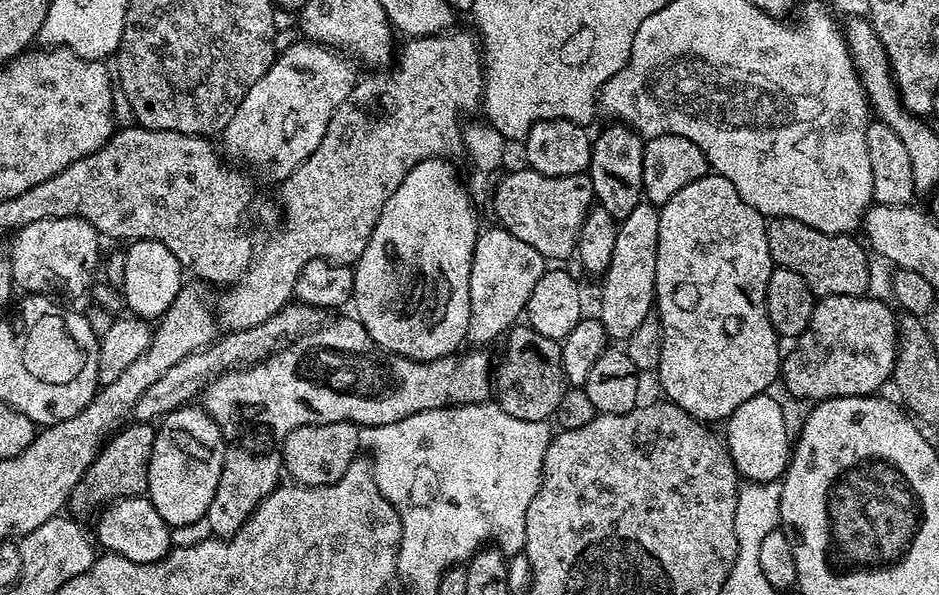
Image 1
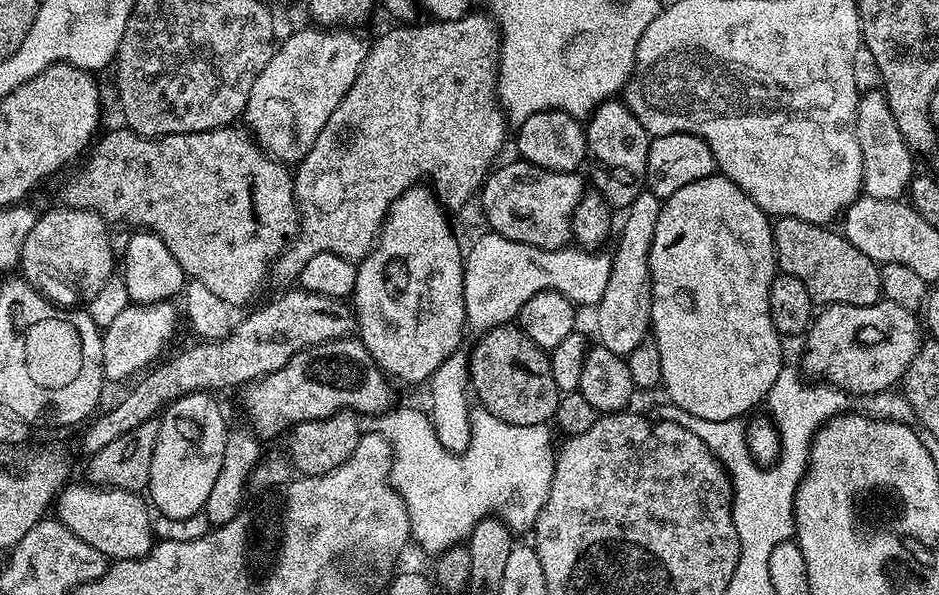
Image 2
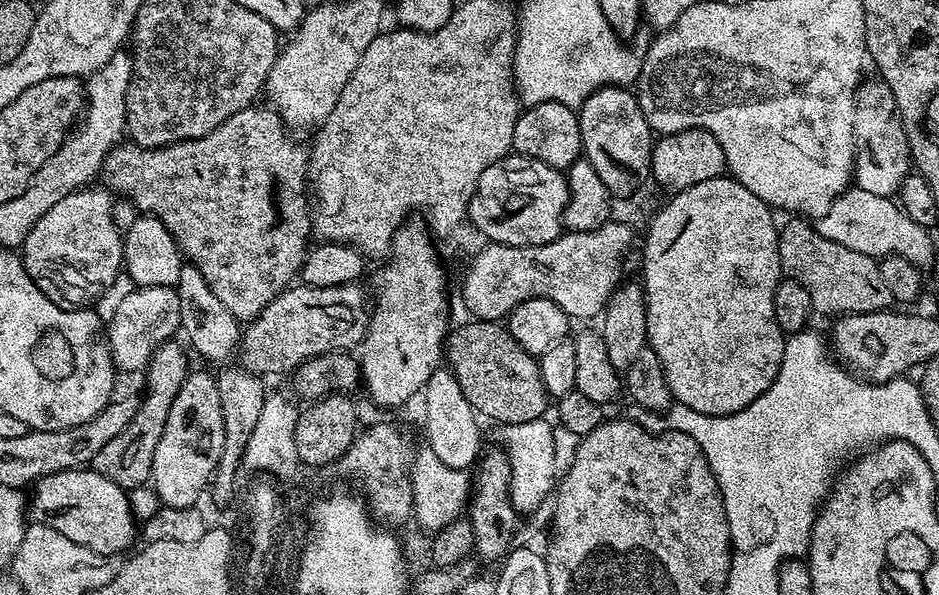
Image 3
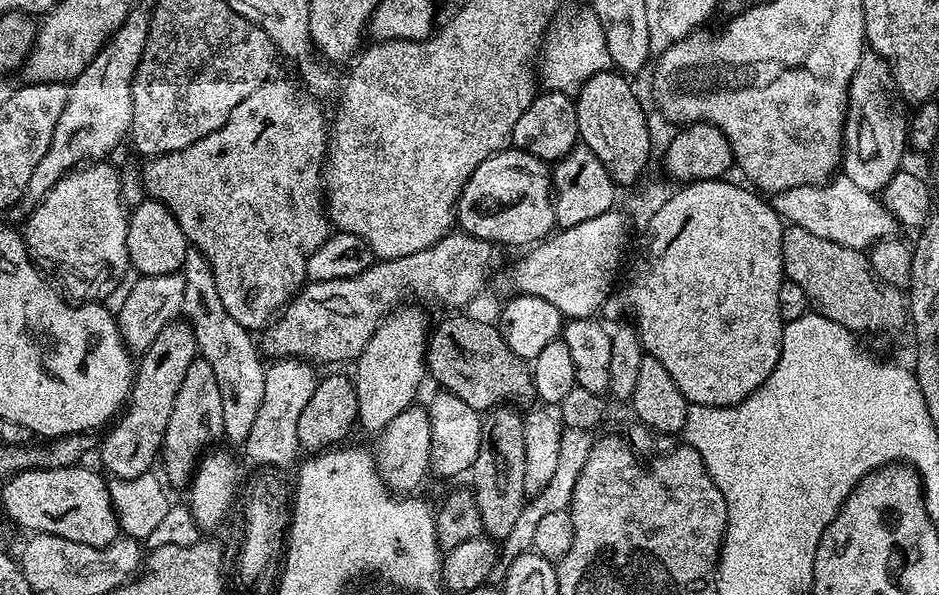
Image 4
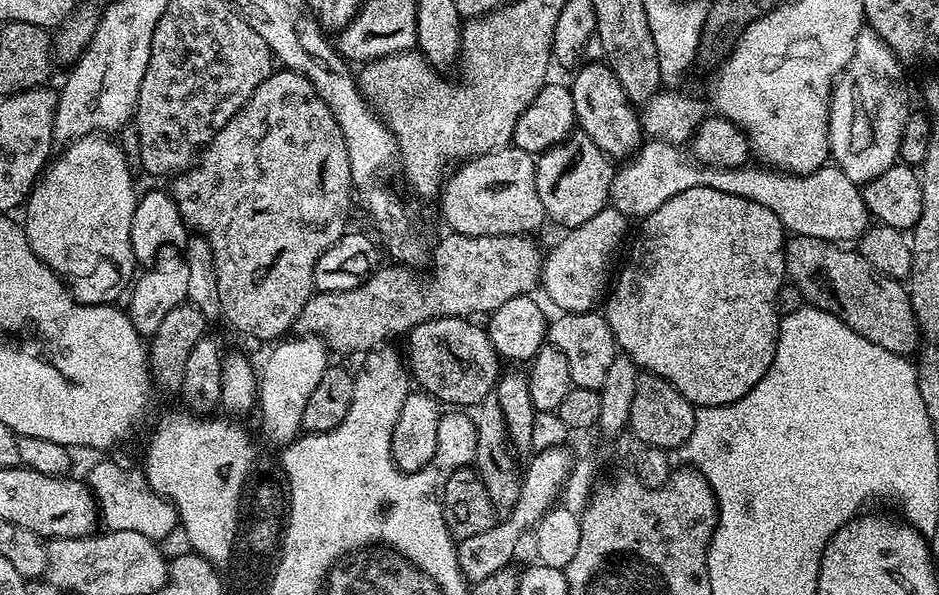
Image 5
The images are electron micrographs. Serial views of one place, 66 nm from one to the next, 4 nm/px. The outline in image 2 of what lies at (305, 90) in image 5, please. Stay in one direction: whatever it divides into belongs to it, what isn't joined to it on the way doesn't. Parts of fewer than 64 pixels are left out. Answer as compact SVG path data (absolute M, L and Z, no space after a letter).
M244 126L215 128L190 134L170 134L159 138L137 136L131 128L119 127L113 132L106 133L104 137L101 135L95 141L91 149L92 154L90 152L87 155L88 161L61 186L59 203L65 208L85 208L96 212L116 226L131 226L136 230L154 233L158 238L162 238L162 242L166 242L166 250L170 250L170 254L178 258L178 266L182 266L188 280L202 282L202 286L207 286L212 293L218 294L218 298L222 298L222 302L226 302L229 306L248 303L251 305L253 303L251 300L255 298L256 291L263 286L264 279L269 279L272 265L276 263L276 259L284 251L288 241L300 231L300 210L296 206L296 195L292 189L293 173L289 165L277 160L275 156L269 156Z

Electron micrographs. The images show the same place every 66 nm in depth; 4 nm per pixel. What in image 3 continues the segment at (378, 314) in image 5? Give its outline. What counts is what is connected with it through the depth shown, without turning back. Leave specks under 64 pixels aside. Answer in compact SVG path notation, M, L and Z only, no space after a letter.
M300 282L285 288L268 303L266 310L262 310L262 314L247 321L240 337L239 367L245 368L248 372L254 372L261 378L269 378L268 376L280 376L283 372L291 373L299 368L302 362L315 356L331 352L348 352L355 344L356 347L363 345L364 335L368 333L370 296L360 287L359 283L342 286L310 286Z

